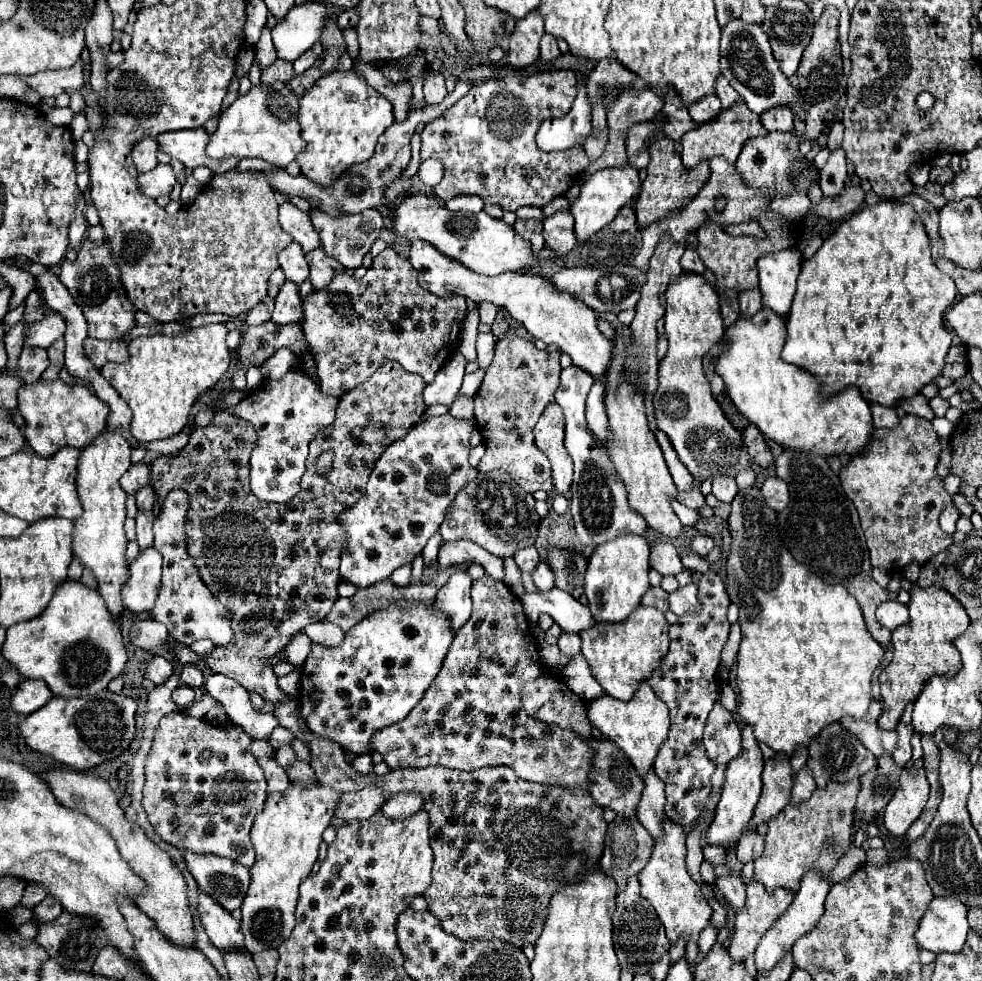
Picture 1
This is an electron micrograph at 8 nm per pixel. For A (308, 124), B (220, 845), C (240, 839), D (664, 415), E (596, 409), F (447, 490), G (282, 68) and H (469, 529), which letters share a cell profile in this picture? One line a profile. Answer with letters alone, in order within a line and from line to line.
A
B C
D
E
F
G
H

